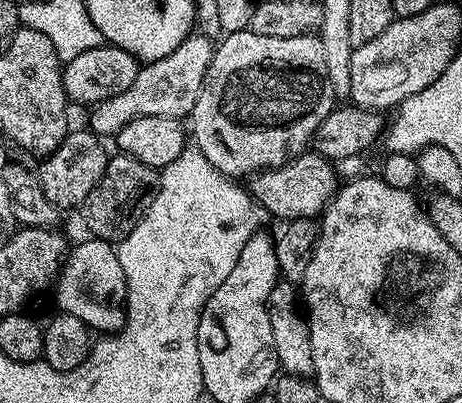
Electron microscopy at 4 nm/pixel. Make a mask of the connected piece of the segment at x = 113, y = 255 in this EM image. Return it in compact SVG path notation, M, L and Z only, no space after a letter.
M88 237L88 242L80 246L72 245L66 258L63 259L63 267L59 270L59 277L55 279L53 295L58 309L69 316L77 316L93 332L106 336L113 334L127 323L127 285L125 284L125 272L121 268L119 251L110 242L104 242L102 238Z

